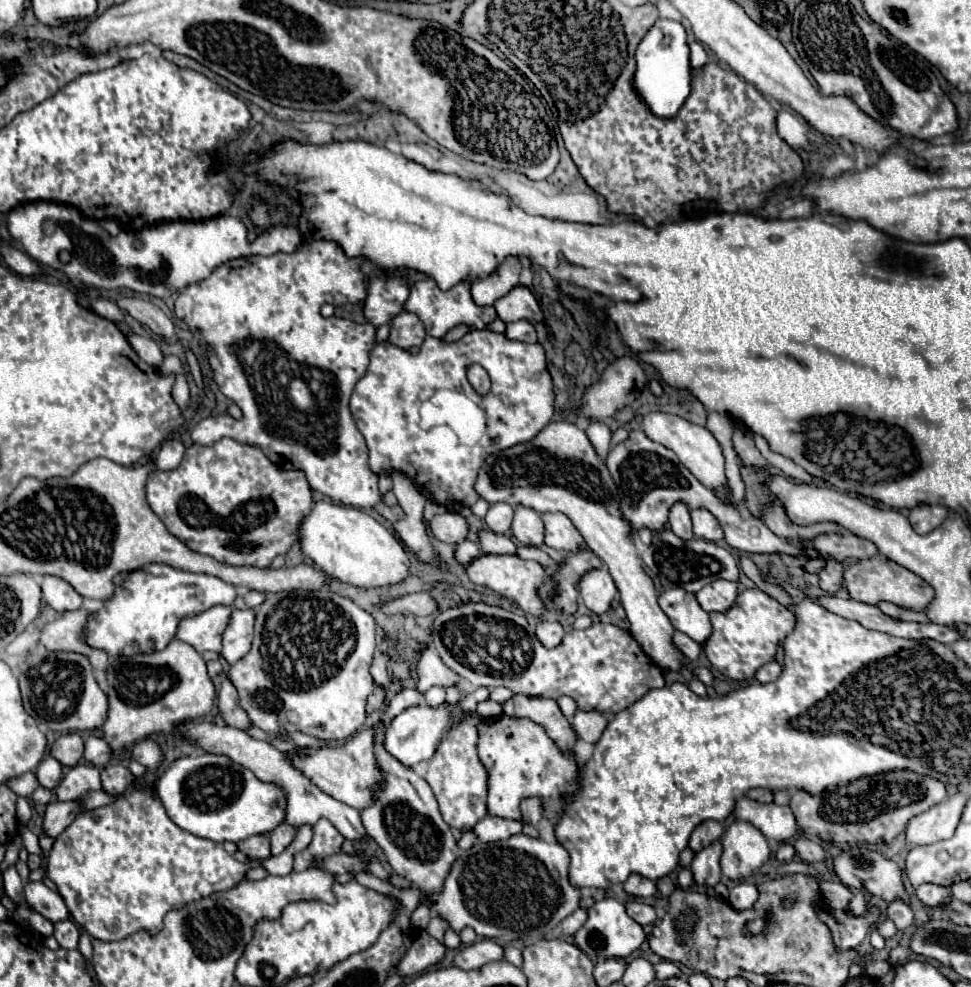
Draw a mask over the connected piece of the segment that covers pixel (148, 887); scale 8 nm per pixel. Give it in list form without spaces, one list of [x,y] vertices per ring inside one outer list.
[[[121,765],[105,767],[101,771],[101,781],[107,793],[117,795],[117,801],[79,815],[57,837],[47,861],[47,879],[57,885],[59,895],[63,897],[75,923],[85,927],[85,931],[95,939],[119,941],[139,929],[157,933],[167,911],[173,907],[183,907],[185,903],[201,899],[213,891],[225,891],[245,879],[247,871],[247,867],[235,861],[221,843],[181,831],[165,815],[161,801],[153,795],[153,787],[135,789],[131,785],[133,779],[135,777],[131,771]]]

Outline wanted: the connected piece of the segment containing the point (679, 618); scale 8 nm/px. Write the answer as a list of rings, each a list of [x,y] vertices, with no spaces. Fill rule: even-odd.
[[[679,587],[667,589],[659,595],[659,605],[677,631],[687,633],[693,641],[703,643],[711,635],[709,613],[703,611],[693,593]]]

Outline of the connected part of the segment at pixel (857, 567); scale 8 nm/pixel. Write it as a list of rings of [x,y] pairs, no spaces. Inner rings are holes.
[[[877,555],[867,561],[857,561],[845,569],[845,587],[849,589],[849,595],[855,601],[877,605],[881,601],[891,601],[901,609],[909,611],[925,611],[933,599],[935,591],[929,583],[925,583],[921,577],[911,573],[909,569],[897,565],[895,561],[887,559],[885,555]]]

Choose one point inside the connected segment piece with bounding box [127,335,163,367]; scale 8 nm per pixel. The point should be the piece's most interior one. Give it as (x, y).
(147, 349)

